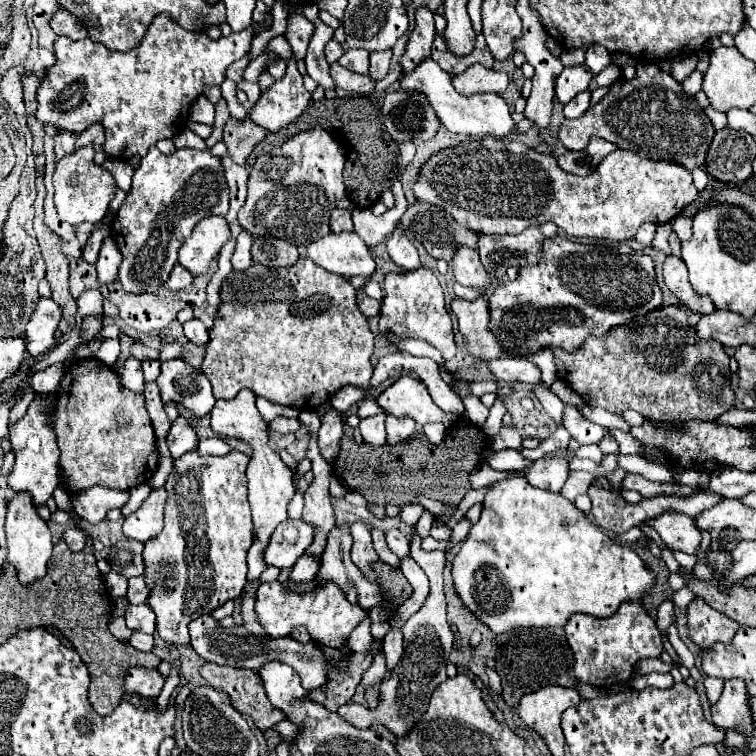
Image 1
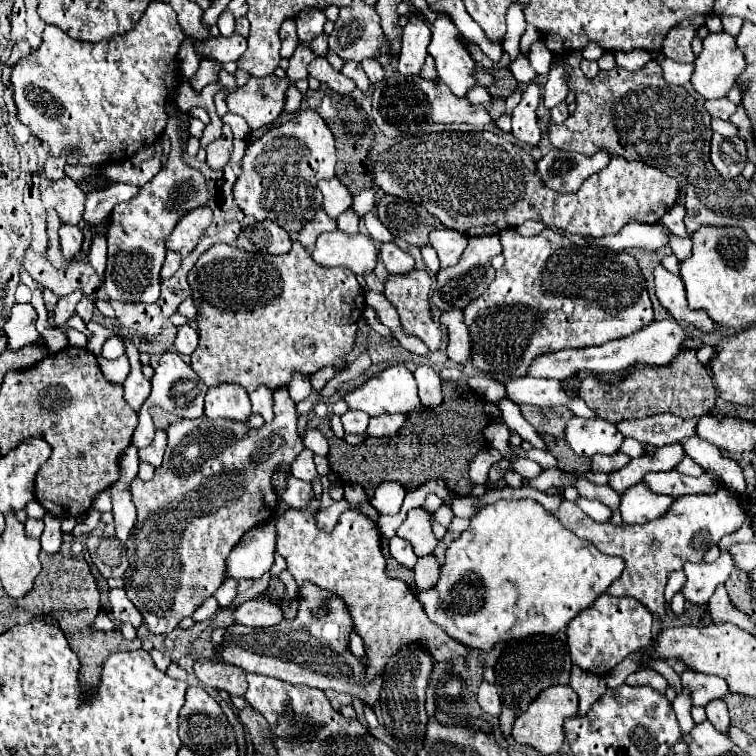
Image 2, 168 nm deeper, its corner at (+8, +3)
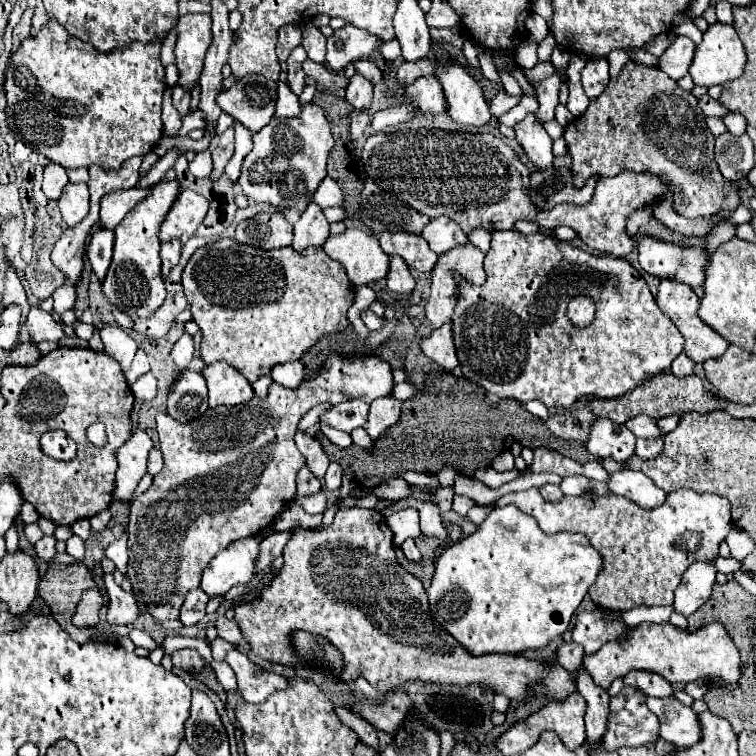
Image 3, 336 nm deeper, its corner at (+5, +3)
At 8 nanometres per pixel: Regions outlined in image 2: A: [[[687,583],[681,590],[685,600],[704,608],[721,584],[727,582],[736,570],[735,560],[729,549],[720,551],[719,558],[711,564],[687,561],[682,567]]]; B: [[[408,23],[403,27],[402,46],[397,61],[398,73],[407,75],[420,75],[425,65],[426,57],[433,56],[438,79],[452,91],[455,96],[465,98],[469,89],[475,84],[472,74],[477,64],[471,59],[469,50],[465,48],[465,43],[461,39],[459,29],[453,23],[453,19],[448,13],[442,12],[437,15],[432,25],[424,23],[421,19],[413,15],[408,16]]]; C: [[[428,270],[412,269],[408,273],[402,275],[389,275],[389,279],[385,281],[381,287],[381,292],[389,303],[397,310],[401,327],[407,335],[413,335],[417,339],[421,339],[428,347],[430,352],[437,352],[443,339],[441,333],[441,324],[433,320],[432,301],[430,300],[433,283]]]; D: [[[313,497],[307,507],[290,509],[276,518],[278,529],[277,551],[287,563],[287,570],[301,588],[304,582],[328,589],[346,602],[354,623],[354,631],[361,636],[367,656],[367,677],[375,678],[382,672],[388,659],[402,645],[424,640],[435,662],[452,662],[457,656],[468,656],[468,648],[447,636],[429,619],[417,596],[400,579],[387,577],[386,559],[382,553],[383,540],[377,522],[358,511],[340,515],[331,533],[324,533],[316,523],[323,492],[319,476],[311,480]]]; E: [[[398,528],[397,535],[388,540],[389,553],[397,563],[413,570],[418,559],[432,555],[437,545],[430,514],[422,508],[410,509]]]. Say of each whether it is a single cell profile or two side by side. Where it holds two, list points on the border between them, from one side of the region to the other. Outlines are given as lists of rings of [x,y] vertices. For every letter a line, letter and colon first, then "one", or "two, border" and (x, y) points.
A: one
B: two, border (429, 25), (431, 32), (427, 47), (429, 53)
C: one
D: one
E: two, border (396, 535), (401, 536), (410, 544), (412, 551), (418, 558)

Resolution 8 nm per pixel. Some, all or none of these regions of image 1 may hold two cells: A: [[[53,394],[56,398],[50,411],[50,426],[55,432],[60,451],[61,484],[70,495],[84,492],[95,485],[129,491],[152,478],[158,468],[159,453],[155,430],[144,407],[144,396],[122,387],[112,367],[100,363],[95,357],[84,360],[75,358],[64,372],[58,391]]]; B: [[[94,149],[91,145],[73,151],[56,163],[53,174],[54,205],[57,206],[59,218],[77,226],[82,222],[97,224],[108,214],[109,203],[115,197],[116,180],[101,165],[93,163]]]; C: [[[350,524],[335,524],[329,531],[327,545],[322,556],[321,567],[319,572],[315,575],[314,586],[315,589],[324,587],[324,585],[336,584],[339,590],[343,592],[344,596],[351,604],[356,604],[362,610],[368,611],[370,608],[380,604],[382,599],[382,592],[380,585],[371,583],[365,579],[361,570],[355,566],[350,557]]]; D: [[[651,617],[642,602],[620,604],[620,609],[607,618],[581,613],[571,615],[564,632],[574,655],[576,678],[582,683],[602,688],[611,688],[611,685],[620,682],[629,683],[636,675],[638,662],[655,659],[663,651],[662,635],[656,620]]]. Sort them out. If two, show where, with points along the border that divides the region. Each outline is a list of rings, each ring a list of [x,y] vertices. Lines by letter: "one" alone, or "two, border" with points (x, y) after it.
A: one
B: one
C: one
D: one

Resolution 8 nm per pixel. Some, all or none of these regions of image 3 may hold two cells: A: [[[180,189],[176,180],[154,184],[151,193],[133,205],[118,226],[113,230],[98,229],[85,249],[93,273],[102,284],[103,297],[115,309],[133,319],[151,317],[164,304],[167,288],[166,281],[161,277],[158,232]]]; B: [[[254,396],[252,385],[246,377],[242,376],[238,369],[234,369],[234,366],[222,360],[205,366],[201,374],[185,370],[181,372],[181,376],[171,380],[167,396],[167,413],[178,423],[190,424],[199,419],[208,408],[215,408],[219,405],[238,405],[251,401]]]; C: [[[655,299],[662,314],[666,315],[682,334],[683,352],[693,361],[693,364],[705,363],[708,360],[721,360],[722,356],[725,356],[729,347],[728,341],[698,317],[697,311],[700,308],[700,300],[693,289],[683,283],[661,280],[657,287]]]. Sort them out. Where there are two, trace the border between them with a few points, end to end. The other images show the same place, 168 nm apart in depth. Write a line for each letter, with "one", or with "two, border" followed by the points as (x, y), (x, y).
A: two, border (113, 229), (112, 257), (103, 282)
B: two, border (201, 374), (200, 376), (205, 381), (209, 407)
C: one

